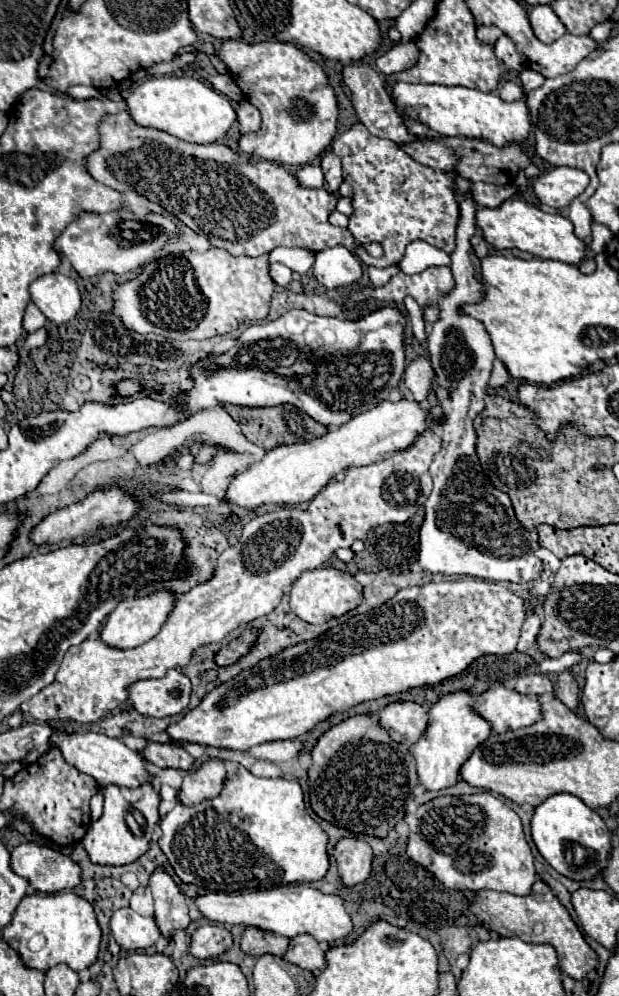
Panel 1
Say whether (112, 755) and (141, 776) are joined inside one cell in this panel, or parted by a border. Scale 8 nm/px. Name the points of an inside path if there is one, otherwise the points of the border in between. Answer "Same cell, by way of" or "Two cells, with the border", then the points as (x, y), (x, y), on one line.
Same cell, by way of (109, 764), (134, 769)

